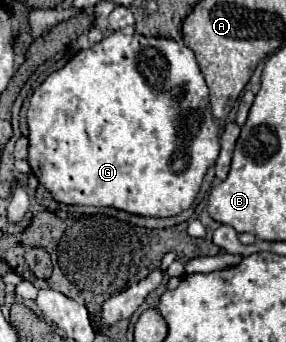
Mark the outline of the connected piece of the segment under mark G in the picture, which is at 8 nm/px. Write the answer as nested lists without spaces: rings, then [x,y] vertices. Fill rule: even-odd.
[[[112,32],[110,36],[106,36],[92,48],[80,50],[60,70],[52,72],[34,90],[34,94],[30,98],[28,128],[30,128],[28,162],[30,162],[32,174],[40,180],[42,186],[46,186],[52,192],[56,202],[84,204],[84,206],[112,206],[112,208],[124,210],[128,214],[138,214],[138,216],[148,216],[148,218],[170,218],[170,216],[176,216],[176,214],[188,210],[198,196],[198,190],[202,186],[202,180],[204,180],[208,168],[216,162],[218,152],[220,152],[220,134],[218,134],[218,126],[214,124],[214,118],[212,118],[208,86],[196,64],[194,52],[188,46],[178,44],[176,40],[146,38],[142,34],[128,36],[122,32]]]

